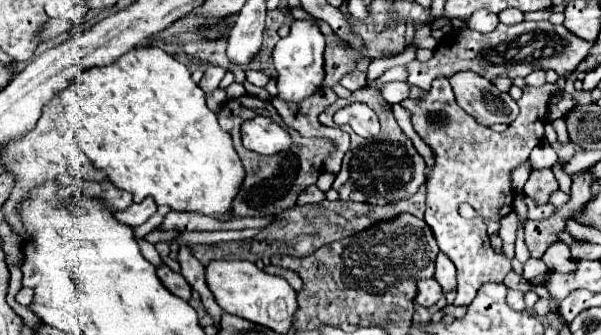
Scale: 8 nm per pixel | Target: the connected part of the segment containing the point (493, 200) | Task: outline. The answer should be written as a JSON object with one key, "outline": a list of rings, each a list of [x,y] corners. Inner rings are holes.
{"outline":[[[435,78],[431,90],[423,92],[423,96],[401,102],[411,112],[415,132],[435,152],[435,164],[427,174],[425,222],[431,226],[441,252],[457,268],[455,306],[467,308],[485,282],[503,282],[511,270],[511,262],[493,252],[485,220],[499,222],[513,210],[511,202],[515,192],[511,188],[511,170],[527,162],[529,152],[541,144],[551,96],[563,92],[565,82],[567,78],[559,78],[553,84],[547,82],[537,88],[525,86],[519,100],[519,116],[507,126],[505,132],[493,132],[491,128],[477,124],[465,110],[461,110],[447,78]],[[463,202],[473,206],[477,212],[475,218],[463,218],[459,214],[459,206]]]}

